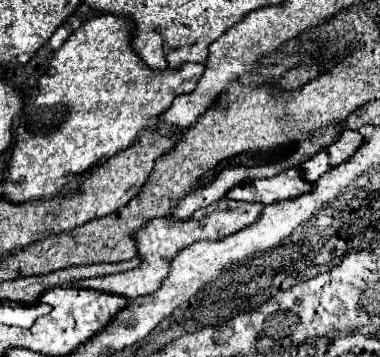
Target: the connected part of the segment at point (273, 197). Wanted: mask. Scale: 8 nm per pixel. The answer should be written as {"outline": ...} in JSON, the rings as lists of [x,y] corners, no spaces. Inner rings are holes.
{"outline":[[[286,169],[268,179],[250,179],[226,193],[228,199],[254,201],[254,203],[278,203],[282,199],[294,199],[298,195],[310,193],[312,183],[304,181],[298,169]]]}

